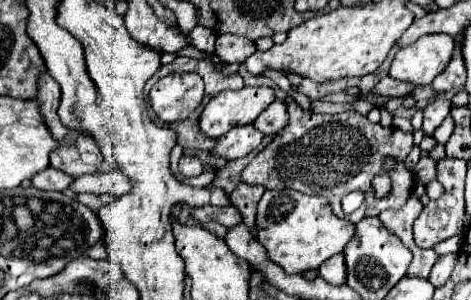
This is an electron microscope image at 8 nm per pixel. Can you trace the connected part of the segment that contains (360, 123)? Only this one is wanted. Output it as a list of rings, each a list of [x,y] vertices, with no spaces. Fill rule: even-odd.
[[[291,100],[289,102],[289,124],[273,138],[273,142],[261,150],[249,166],[241,172],[241,180],[247,184],[261,184],[267,190],[283,190],[293,188],[303,194],[321,194],[331,202],[333,212],[339,218],[359,222],[367,216],[377,216],[383,210],[399,210],[409,200],[415,176],[405,166],[397,166],[397,170],[389,172],[391,192],[385,198],[377,198],[373,192],[373,178],[381,174],[381,160],[385,156],[395,156],[399,162],[405,162],[409,148],[413,146],[413,134],[403,132],[397,126],[383,128],[381,124],[373,124],[367,116],[349,110],[341,114],[305,114],[301,106]],[[351,190],[367,192],[365,202],[353,214],[345,214],[341,210],[341,200]]]

